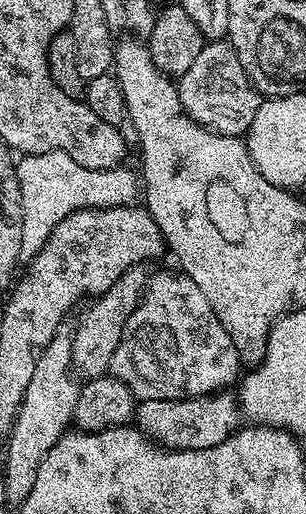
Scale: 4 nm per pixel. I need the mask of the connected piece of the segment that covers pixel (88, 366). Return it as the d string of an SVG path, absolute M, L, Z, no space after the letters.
M143 266L131 267L105 295L99 296L96 303L80 319L76 331L72 336L72 366L77 376L85 380L96 379L99 375L109 374L110 359L114 357L114 349L118 349L118 341L124 332L124 326L128 324L128 318L134 313L134 309L141 302L142 292L148 286L149 272L144 272Z

